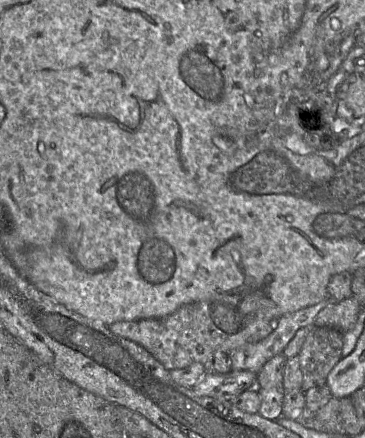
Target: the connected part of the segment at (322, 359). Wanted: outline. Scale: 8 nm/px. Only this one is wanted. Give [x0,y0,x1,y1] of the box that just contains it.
[299,327,343,391]

